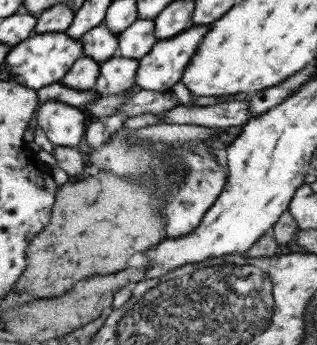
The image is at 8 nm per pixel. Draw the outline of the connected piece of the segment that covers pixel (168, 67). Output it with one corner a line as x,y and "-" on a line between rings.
191,24
190,28
179,32
179,34
175,34
174,38
156,40
151,50
139,59
139,65
137,65
137,71
135,71
135,77
133,77
135,86
139,90
155,90
155,92
171,91
173,84
179,82
185,65
189,63
189,59
195,53
197,45
201,44
201,39
209,31
210,26
211,24
205,26

